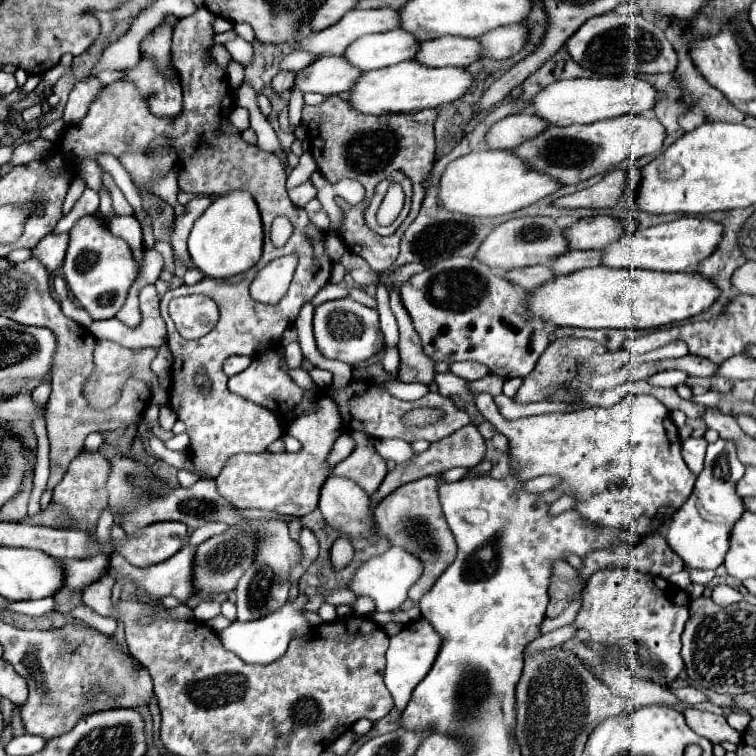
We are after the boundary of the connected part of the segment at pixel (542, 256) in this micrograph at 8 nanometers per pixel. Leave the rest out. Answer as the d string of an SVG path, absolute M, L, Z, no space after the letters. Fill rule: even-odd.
M519 217L495 227L485 239L485 243L481 243L477 251L477 259L501 271L513 271L513 269L531 267L531 265L545 265L551 259L557 259L559 255L569 251L569 245L565 241L567 239L563 235L563 229L555 223L553 217Z

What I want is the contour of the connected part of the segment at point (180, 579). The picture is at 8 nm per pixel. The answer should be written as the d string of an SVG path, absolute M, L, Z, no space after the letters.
M185 545L171 559L145 569L137 569L117 555L109 559L109 567L115 573L127 575L129 579L133 579L133 583L137 583L141 589L145 589L151 595L157 597L173 595L181 601L187 601L195 595L193 559L195 559L195 547Z

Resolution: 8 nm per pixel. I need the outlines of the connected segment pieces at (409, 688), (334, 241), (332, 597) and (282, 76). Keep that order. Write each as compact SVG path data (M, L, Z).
M425 617L409 623L397 635L389 637L385 685L387 685L389 693L393 695L397 709L405 709L407 707L407 701L411 699L413 689L429 673L429 669L431 669L431 665L433 665L439 649L441 649L441 635L433 629L433 625Z
M329 233L326 236L325 250L333 261L339 261L347 247L339 236Z
M335 589L335 591L329 591L327 595L325 595L325 601L327 603L331 603L331 605L353 605L356 601L357 597L355 594L349 589Z
M279 71L277 77L273 79L273 89L277 93L283 93L283 91L289 91L293 87L293 79L295 79L295 73L293 71Z

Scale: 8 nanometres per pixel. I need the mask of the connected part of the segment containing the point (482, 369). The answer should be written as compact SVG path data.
M463 361L463 363L451 363L449 365L449 371L465 381L475 381L475 379L481 379L489 373L489 369L481 363L475 363L475 361Z

